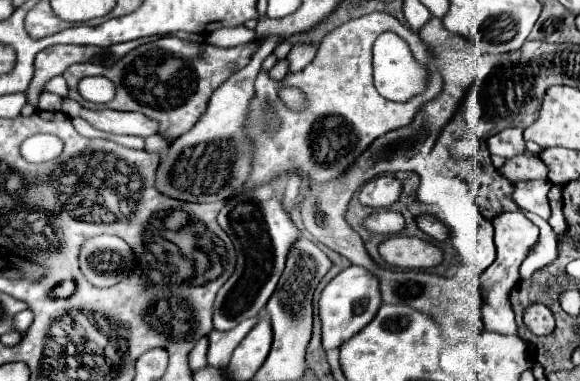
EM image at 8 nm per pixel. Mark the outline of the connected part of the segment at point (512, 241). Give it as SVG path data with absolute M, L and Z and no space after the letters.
M506 211L494 217L494 243L496 243L496 261L480 275L480 289L482 289L482 319L486 329L496 333L516 333L514 311L508 301L508 293L518 281L518 267L524 261L524 255L532 243L538 241L538 227L526 219L520 211Z

